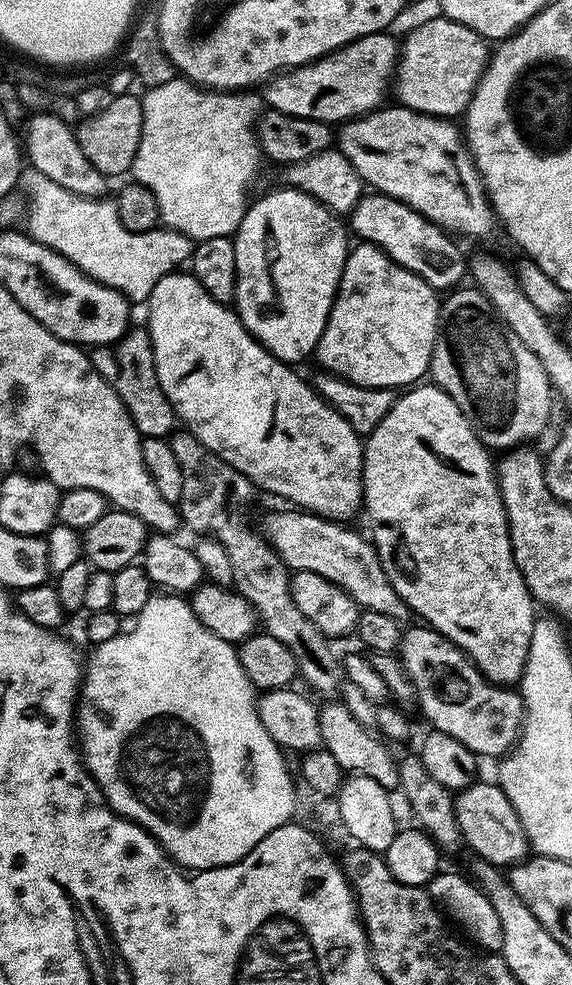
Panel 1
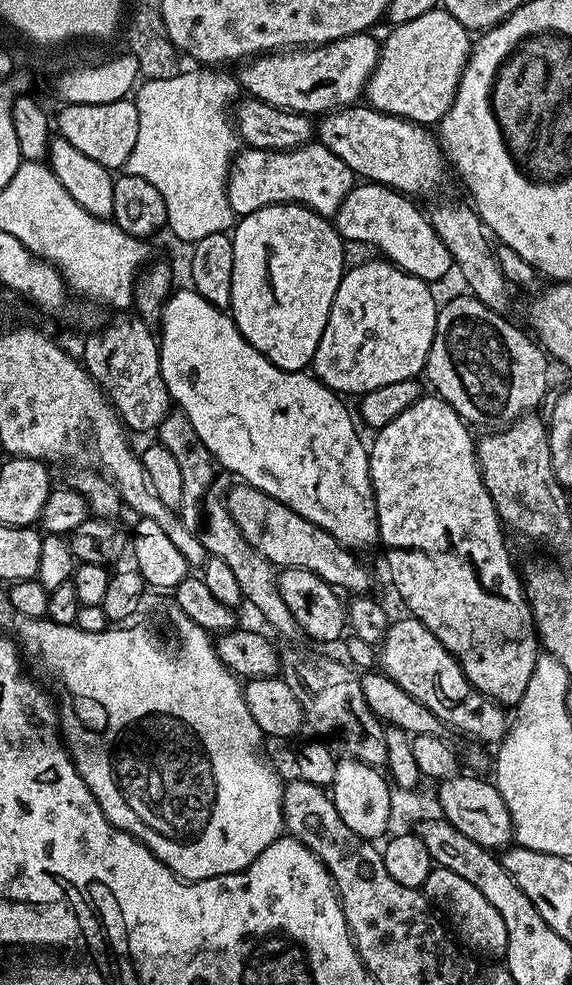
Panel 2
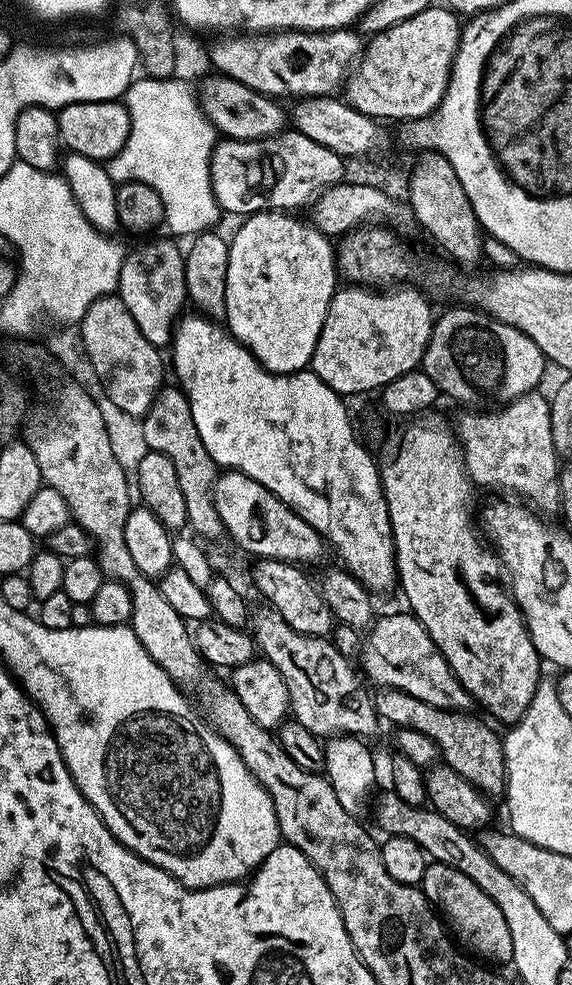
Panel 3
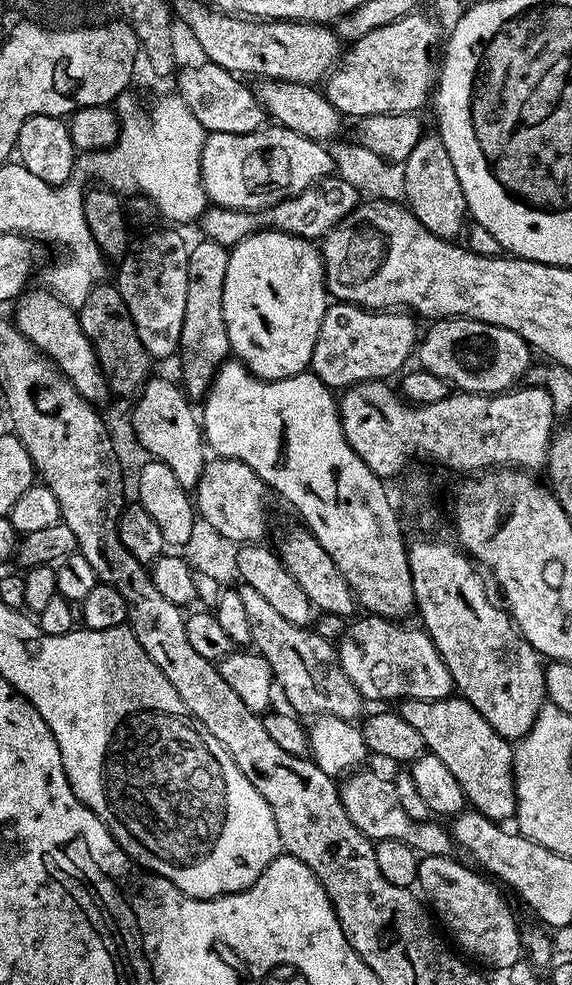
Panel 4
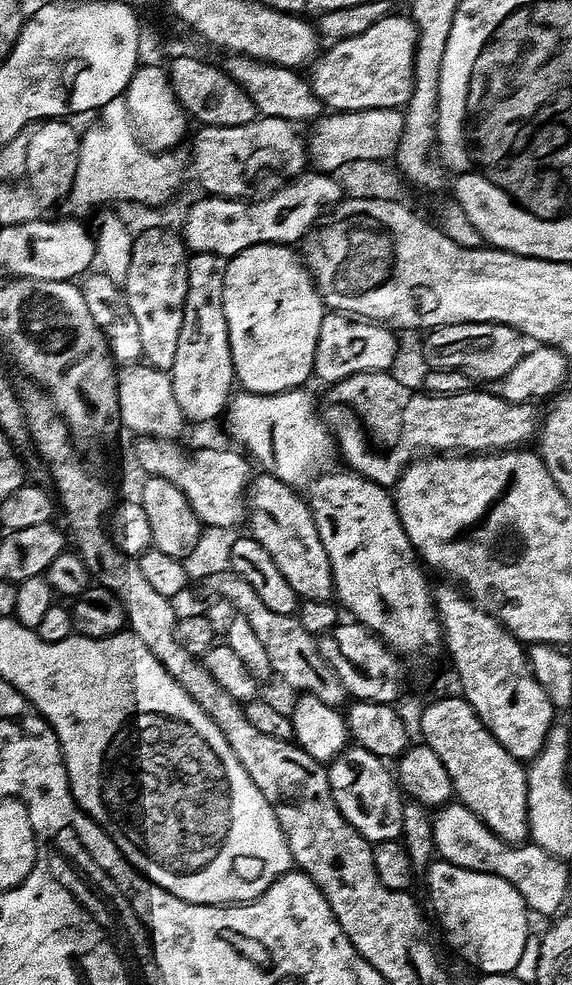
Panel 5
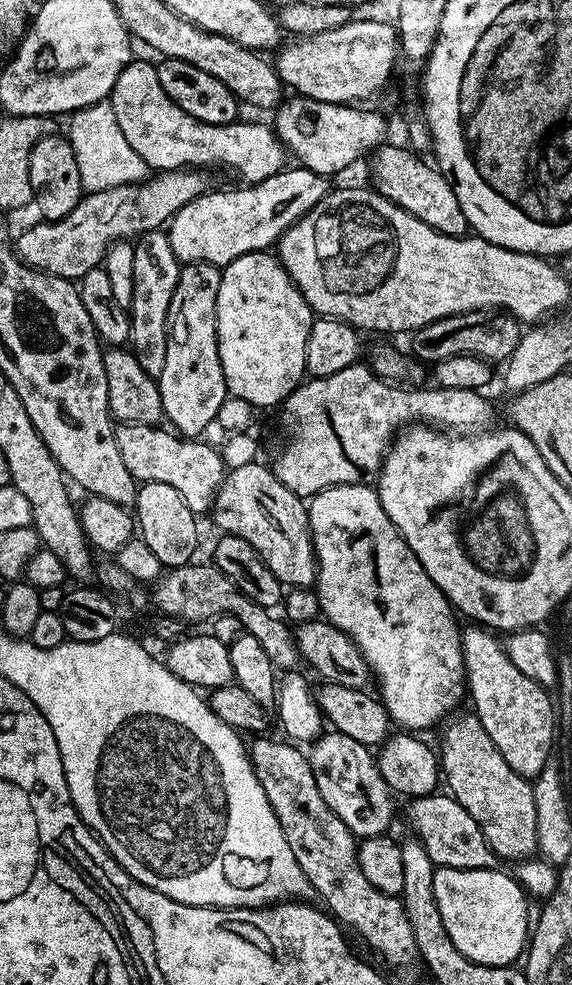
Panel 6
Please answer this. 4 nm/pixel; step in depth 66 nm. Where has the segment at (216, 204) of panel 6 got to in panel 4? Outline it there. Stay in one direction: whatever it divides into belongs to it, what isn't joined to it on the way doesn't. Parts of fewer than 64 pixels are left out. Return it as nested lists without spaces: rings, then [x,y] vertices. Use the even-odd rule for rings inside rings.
[[[333,174],[324,177],[323,180],[317,180],[302,194],[286,198],[272,208],[245,210],[209,206],[204,209],[202,217],[203,235],[225,246],[234,246],[250,234],[261,230],[289,232],[295,236],[302,236],[305,240],[315,241],[317,238],[327,236],[332,231],[332,227],[342,218],[346,218],[346,214],[353,212],[361,200],[361,194],[356,192],[353,186],[350,186],[342,177]]]

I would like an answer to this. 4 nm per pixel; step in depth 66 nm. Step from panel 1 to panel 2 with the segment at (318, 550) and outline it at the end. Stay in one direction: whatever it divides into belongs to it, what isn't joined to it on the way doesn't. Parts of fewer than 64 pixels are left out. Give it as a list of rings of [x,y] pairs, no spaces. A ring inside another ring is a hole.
[[[243,482],[237,485],[237,488],[226,492],[228,513],[234,518],[242,538],[246,538],[246,542],[250,542],[250,546],[254,546],[254,550],[258,550],[258,554],[266,557],[277,569],[300,567],[313,571],[336,590],[345,588],[348,594],[368,594],[373,591],[371,570],[360,561],[363,559],[357,553],[338,542],[338,538],[302,518],[282,502],[270,498],[270,494]]]

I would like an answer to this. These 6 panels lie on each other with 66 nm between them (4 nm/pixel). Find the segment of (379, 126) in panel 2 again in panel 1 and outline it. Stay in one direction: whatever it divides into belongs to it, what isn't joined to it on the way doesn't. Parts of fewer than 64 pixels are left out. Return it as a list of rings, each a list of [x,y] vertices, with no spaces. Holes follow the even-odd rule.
[[[381,106],[374,112],[339,125],[338,151],[346,157],[350,166],[354,166],[354,170],[358,170],[361,180],[372,192],[380,192],[410,206],[449,234],[486,239],[498,228],[498,221],[461,129],[457,125],[455,128],[451,119],[442,116],[427,116],[403,106],[388,107]]]

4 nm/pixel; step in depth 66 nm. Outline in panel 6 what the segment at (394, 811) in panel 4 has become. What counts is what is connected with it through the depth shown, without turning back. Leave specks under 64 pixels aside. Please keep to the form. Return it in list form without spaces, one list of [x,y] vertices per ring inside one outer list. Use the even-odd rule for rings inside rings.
[[[330,730],[318,737],[307,757],[322,798],[352,833],[358,838],[366,838],[380,836],[390,830],[396,800],[377,766],[376,756],[367,745]]]

